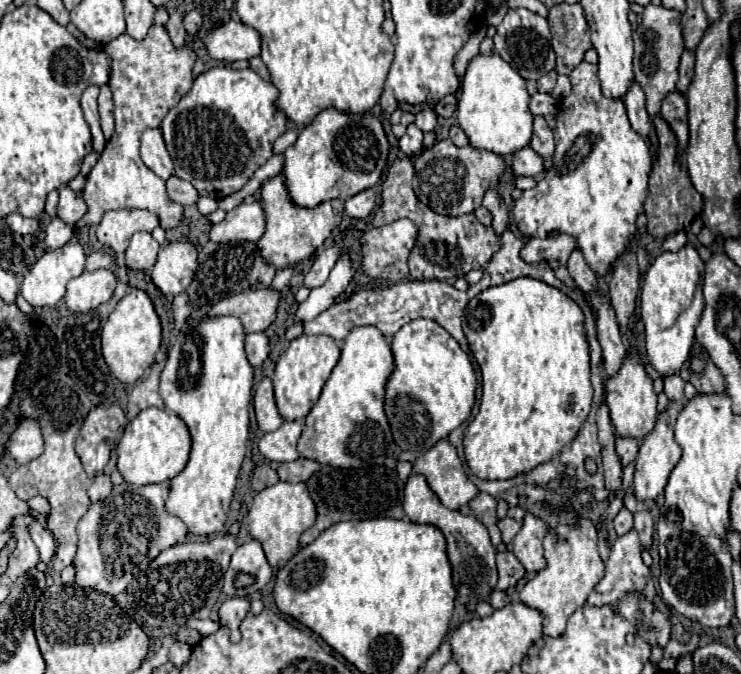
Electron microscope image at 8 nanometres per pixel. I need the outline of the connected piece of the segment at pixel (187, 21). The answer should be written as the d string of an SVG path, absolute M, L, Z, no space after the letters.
M188 11L184 15L184 27L188 33L196 33L200 25L202 25L202 15L198 11Z

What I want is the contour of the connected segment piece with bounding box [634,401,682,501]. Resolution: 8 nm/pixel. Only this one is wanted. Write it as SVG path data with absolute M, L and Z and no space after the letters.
M670 401L670 407L658 415L654 431L648 437L644 437L640 443L640 453L636 459L636 473L634 473L634 495L638 501L650 501L650 499L654 501L658 495L662 495L672 469L680 461L680 447L676 445L674 439L674 423L680 409L682 409L680 403Z

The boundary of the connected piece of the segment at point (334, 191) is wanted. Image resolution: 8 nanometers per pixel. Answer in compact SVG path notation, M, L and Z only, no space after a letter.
M324 109L298 133L296 143L284 151L282 175L292 203L312 209L330 199L346 201L352 195L374 187L380 181L386 155L388 139L374 115L346 115L336 109Z

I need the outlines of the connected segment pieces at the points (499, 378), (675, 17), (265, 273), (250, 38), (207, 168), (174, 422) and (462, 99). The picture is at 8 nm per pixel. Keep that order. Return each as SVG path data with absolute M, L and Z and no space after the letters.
M520 277L514 281L508 281L504 285L496 285L490 287L486 291L482 291L480 295L476 295L464 309L464 317L462 317L462 329L464 335L470 343L470 351L474 353L474 359L480 365L482 371L482 403L478 409L478 415L472 419L472 423L466 427L464 431L464 455L466 455L466 463L470 467L470 471L480 477L480 479L514 479L516 475L528 473L534 467L538 467L544 461L550 461L552 457L556 457L562 447L566 447L576 433L580 431L580 425L586 421L588 411L590 411L590 403L592 403L592 385L590 385L590 353L588 353L588 341L584 335L584 315L580 311L580 307L566 297L562 291L538 281L538 279L530 279L530 277Z
M646 5L642 13L642 23L634 31L634 75L638 85L646 93L646 109L648 115L654 117L660 113L662 99L676 89L678 81L678 63L684 51L682 39L682 15L672 9Z
M208 241L198 253L198 269L194 281L188 287L188 303L196 311L208 309L214 301L222 301L230 293L242 293L244 289L252 289L254 283L269 287L276 275L276 269L268 265L258 253L256 243L214 243Z
M228 21L206 35L204 47L216 61L252 59L260 55L260 33L240 21Z
M212 67L194 79L192 89L180 99L180 103L168 111L162 121L162 133L166 149L174 161L174 175L190 181L200 195L212 199L224 199L240 191L258 167L262 167L272 157L274 141L288 129L286 115L274 105L278 89L264 81L252 69L234 71L230 67Z
M148 407L140 411L124 429L118 447L117 469L122 473L124 481L130 485L150 485L150 483L166 483L176 477L188 463L190 455L190 433L180 417L168 413L164 409Z
M476 55L462 77L458 93L458 123L468 141L476 149L492 151L498 155L512 155L526 147L532 139L534 115L528 109L530 95L526 81L498 55Z

